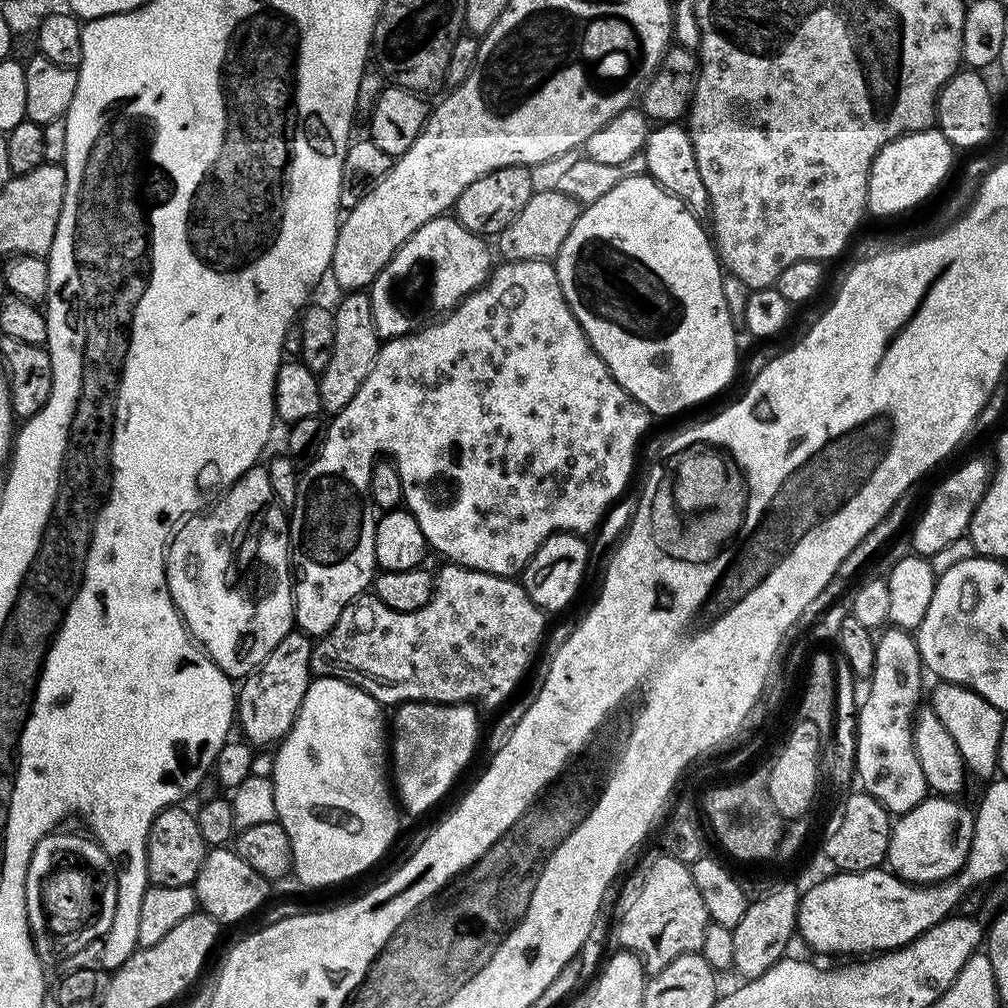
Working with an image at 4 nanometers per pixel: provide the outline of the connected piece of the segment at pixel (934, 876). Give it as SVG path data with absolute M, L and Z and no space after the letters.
M925 798L921 804L903 813L893 823L886 864L901 880L907 880L909 884L937 884L939 880L950 878L963 868L966 854L970 850L970 842L974 838L976 818L973 809L959 804L960 802L956 798Z

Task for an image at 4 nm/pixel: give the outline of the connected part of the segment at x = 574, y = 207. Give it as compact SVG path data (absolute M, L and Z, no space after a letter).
M546 190L545 193L533 191L530 202L522 206L522 214L506 226L498 237L501 257L504 260L546 260L551 261L562 250L562 242L566 242L566 234L574 226L580 216L582 204L570 194L557 190Z

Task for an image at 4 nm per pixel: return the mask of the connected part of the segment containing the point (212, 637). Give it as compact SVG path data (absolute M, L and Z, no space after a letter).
M264 466L246 470L246 474L235 480L219 499L203 514L187 517L175 529L166 553L164 573L172 601L193 640L225 674L243 678L266 662L274 646L294 630L296 594L288 534L289 517L278 498L274 498L274 486L270 486L268 469Z

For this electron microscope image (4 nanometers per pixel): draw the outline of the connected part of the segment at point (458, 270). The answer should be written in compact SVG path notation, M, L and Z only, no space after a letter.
M452 214L436 216L414 230L370 286L374 326L381 341L420 331L455 310L475 288L483 286L494 267L484 244L485 237L466 230Z

